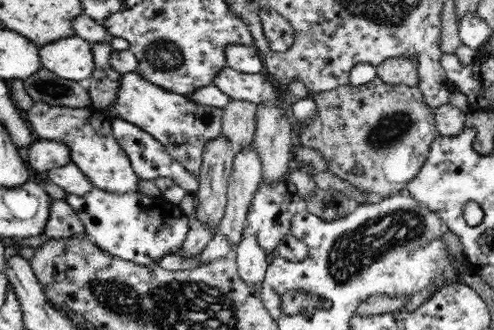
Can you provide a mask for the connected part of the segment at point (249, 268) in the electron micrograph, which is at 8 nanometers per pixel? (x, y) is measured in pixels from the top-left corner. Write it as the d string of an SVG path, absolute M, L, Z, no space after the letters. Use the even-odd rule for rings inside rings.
M245 232L240 244L234 250L237 262L238 277L248 285L261 287L266 279L267 266L270 257L260 248L255 236Z

